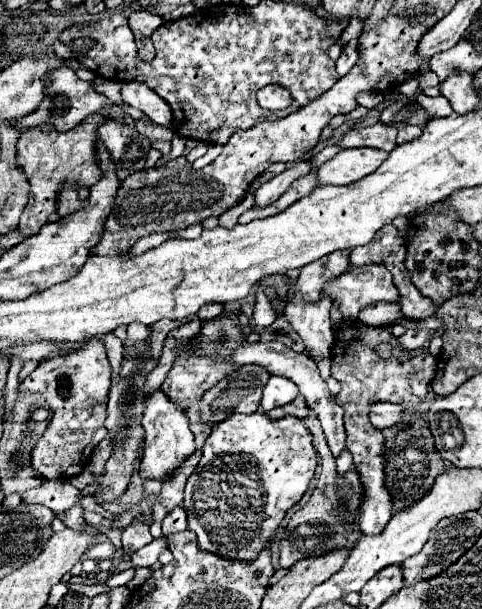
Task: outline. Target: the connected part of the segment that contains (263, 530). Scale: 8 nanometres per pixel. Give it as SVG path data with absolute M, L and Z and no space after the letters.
M254 412L254 414L248 414L248 416L228 416L228 420L222 420L220 424L214 424L210 436L206 438L204 442L204 448L202 448L202 458L200 458L200 464L196 466L194 474L188 478L186 482L186 494L184 494L184 510L188 514L188 530L196 532L198 536L198 546L202 550L208 550L208 552L216 552L216 554L224 554L224 558L234 558L234 560L254 560L258 556L258 552L272 540L274 536L274 530L280 526L286 510L290 506L294 506L302 494L306 492L312 476L316 472L316 450L312 446L312 434L310 430L294 416L284 416L280 420L270 420L268 414L264 412Z

